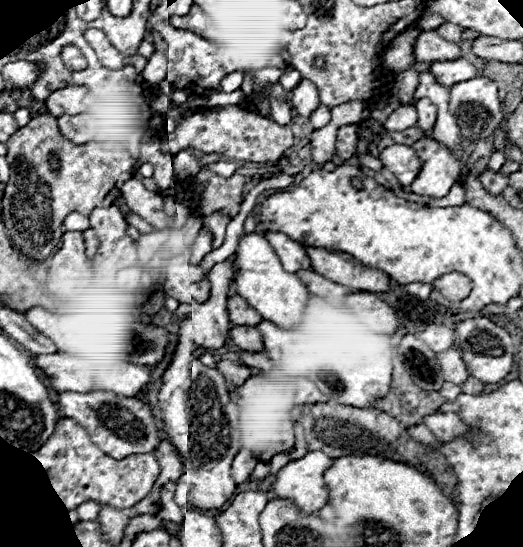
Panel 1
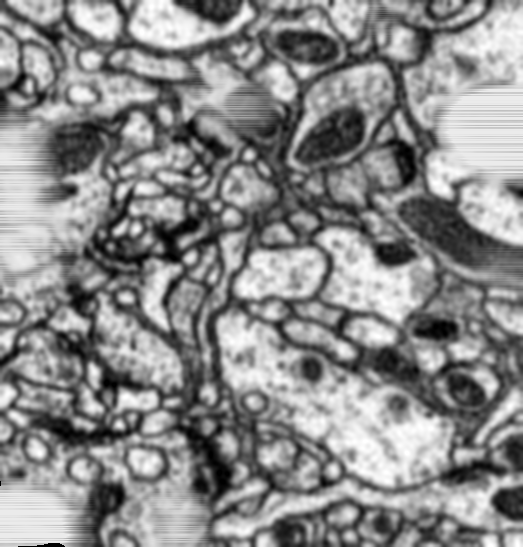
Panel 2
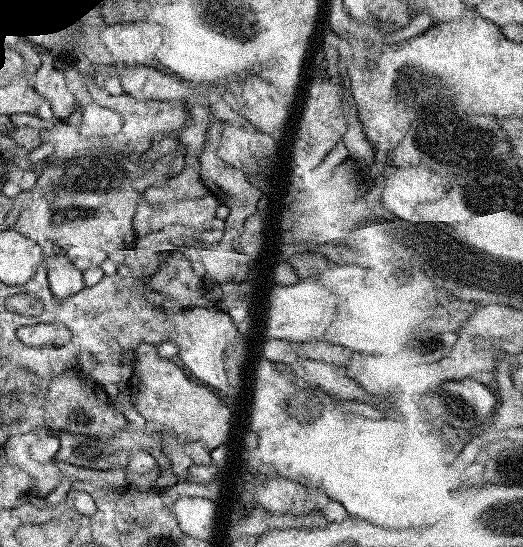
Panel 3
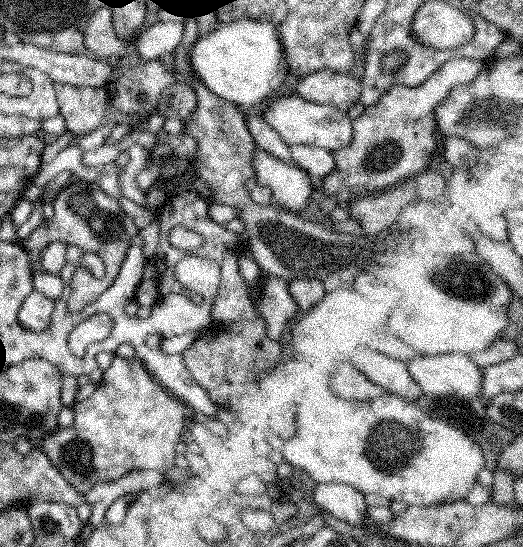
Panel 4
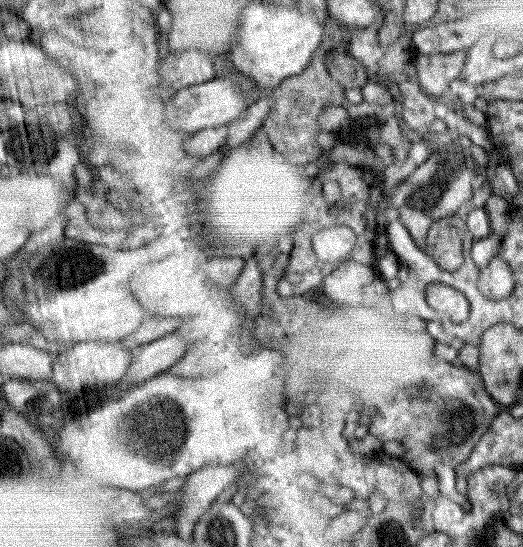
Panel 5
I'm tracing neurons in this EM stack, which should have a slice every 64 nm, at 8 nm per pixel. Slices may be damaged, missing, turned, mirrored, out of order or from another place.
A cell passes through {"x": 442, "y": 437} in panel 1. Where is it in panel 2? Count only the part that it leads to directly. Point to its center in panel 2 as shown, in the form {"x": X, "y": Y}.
{"x": 516, "y": 320}

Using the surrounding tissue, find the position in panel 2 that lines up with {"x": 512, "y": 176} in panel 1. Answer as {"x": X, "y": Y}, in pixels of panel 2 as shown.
{"x": 355, "y": 523}

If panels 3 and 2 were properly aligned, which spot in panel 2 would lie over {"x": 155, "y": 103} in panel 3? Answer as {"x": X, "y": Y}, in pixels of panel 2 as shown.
{"x": 131, "y": 79}

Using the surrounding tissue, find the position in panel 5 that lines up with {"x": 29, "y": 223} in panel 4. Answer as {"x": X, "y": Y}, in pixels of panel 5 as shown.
{"x": 501, "y": 187}

